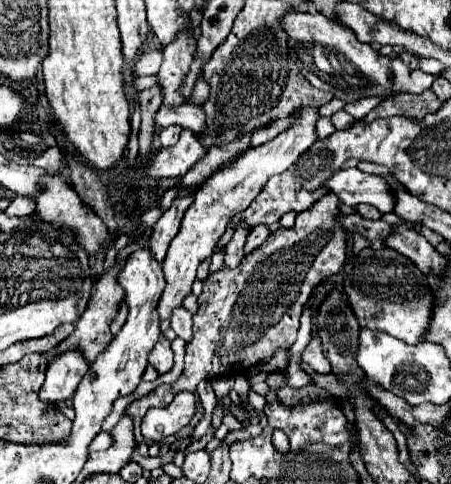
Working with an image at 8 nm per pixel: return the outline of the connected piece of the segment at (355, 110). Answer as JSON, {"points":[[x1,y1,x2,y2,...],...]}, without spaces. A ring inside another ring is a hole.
{"points":[[386,94,383,97,369,96,362,98,361,100,346,104,344,110,348,112,355,120,362,120,377,104,381,102,381,99,385,99,388,96]]}

